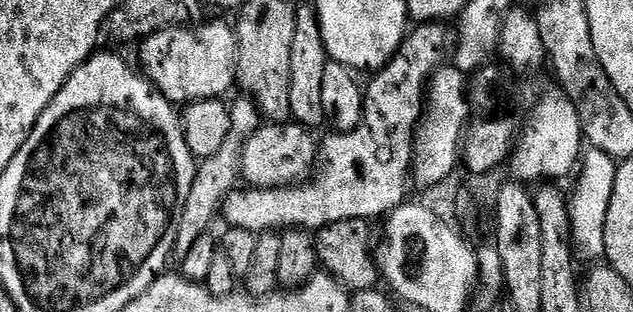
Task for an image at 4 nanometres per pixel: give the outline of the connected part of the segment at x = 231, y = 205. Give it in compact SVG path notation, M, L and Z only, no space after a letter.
M421 23L416 28L406 36L405 42L399 47L396 55L381 69L376 70L370 76L373 78L370 79L369 85L367 81L364 86L365 110L359 127L346 133L330 132L330 137L320 142L319 164L311 179L306 179L296 185L284 185L281 189L252 187L234 189L232 195L219 210L223 221L225 217L226 226L246 229L258 235L286 229L320 231L327 229L331 223L339 223L347 219L363 219L364 221L374 219L373 217L384 219L395 212L400 205L406 204L408 197L405 196L408 195L409 189L411 190L415 142L425 111L427 86L433 78L433 72L441 68L455 45L455 33L448 24Z

